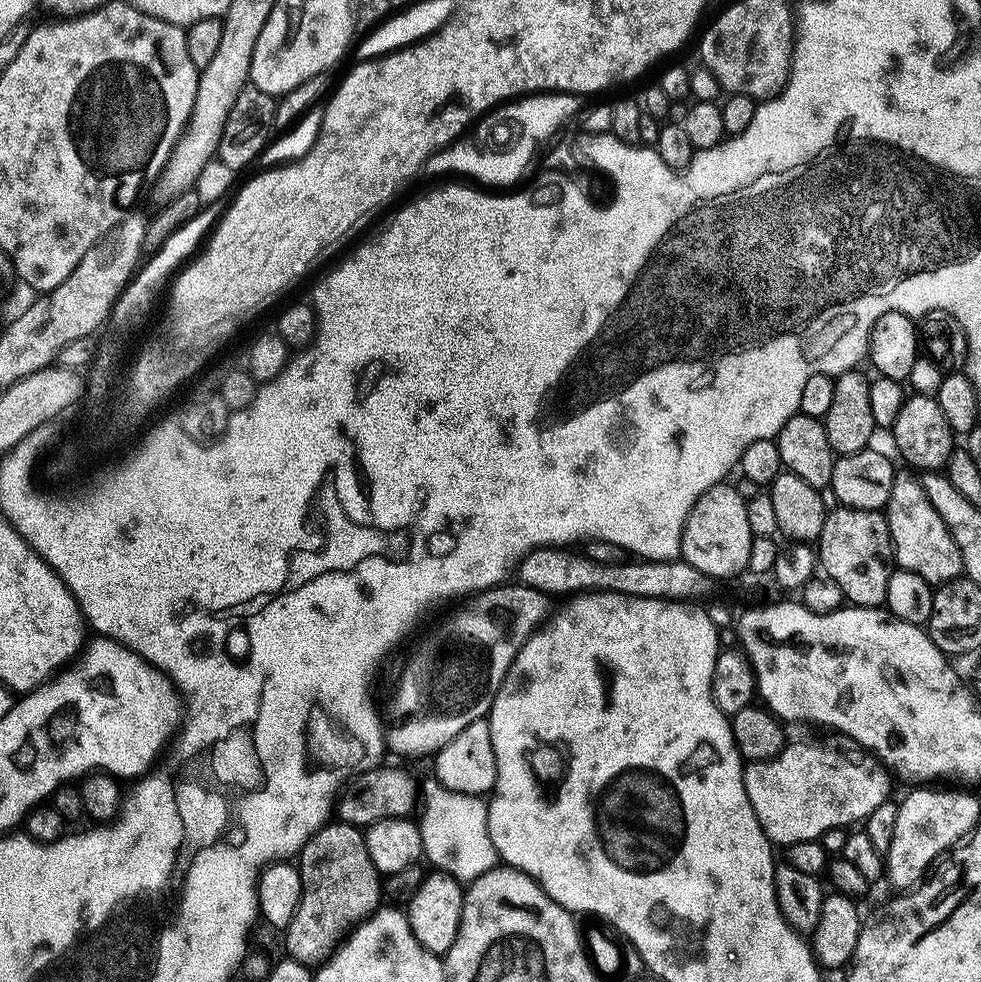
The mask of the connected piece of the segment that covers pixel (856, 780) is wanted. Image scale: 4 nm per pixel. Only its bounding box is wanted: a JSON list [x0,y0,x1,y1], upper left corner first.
[742,743,893,846]

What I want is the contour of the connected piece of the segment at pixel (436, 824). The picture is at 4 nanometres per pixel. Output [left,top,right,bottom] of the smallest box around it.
[420,792,497,882]

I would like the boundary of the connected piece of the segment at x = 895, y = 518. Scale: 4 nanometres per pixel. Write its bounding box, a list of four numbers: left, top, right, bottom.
[886,471,964,586]

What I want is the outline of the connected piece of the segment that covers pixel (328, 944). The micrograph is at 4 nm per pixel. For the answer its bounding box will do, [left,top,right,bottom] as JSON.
[283,823,382,966]

